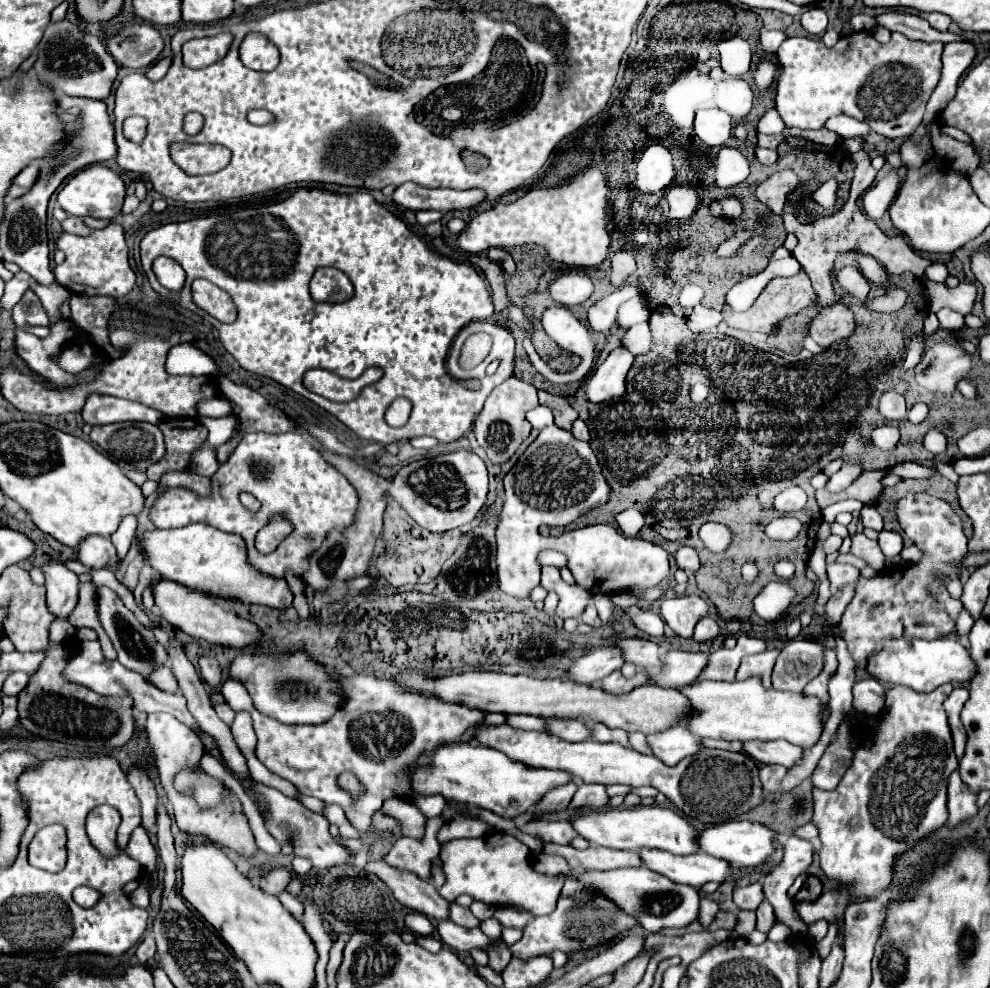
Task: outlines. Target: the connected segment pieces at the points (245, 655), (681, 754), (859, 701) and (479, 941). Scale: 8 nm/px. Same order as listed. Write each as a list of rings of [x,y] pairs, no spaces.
[[[240,652],[230,662],[230,678],[238,680],[246,686],[256,710],[260,714],[268,714],[270,718],[282,722],[282,724],[324,724],[328,722],[334,712],[342,706],[344,694],[342,684],[338,678],[332,676],[328,666],[316,662],[306,652],[294,652],[294,654],[280,654],[280,652]]]
[[[678,724],[664,732],[648,736],[648,746],[652,748],[652,754],[660,758],[664,764],[676,766],[680,760],[696,754],[702,748],[702,742]]]
[[[874,678],[854,684],[854,708],[866,716],[876,716],[884,706],[884,686]]]
[[[440,922],[436,928],[442,936],[442,942],[458,952],[466,952],[474,948],[488,950],[500,942],[500,940],[490,940],[480,928],[462,928],[456,926],[454,922]]]

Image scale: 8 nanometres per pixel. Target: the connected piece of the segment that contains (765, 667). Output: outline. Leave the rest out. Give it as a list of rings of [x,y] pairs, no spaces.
[[[770,648],[766,650],[766,654],[756,654],[756,656],[748,656],[742,660],[740,668],[738,668],[738,674],[736,674],[736,680],[744,680],[744,678],[752,678],[752,676],[762,676],[762,682],[764,686],[772,686],[770,682],[770,674],[772,674],[772,668],[774,668],[774,662],[780,654],[780,648]]]

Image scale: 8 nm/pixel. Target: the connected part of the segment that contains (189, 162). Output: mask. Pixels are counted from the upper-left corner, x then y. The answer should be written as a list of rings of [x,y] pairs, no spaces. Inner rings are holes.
[[[184,144],[172,146],[172,160],[186,174],[212,174],[228,166],[230,150],[216,144]]]

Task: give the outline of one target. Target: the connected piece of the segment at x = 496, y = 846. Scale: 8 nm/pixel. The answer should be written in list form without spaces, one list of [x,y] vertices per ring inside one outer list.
[[[490,832],[480,838],[460,838],[444,842],[440,848],[446,882],[438,890],[442,898],[454,902],[460,894],[468,894],[490,906],[520,906],[534,916],[552,914],[564,886],[562,880],[538,872],[530,862],[530,848],[512,834]]]

